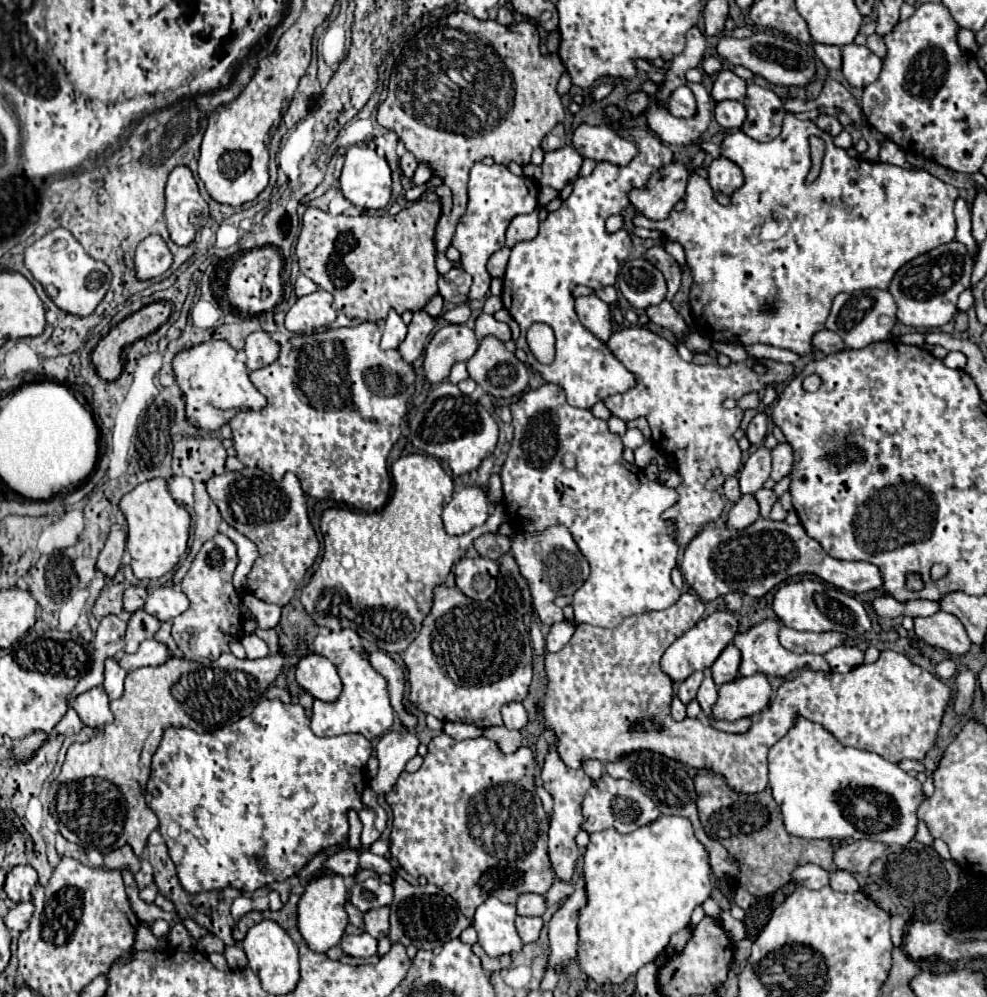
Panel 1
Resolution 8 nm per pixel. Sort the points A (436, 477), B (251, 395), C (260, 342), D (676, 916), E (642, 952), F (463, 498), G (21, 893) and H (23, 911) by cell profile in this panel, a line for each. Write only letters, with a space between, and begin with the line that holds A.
A
B
C
D E
F
G
H

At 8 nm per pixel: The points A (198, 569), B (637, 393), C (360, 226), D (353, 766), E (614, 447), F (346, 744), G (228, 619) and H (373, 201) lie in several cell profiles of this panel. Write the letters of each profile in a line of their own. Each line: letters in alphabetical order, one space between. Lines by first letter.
A G
B
C
D F
E
H

